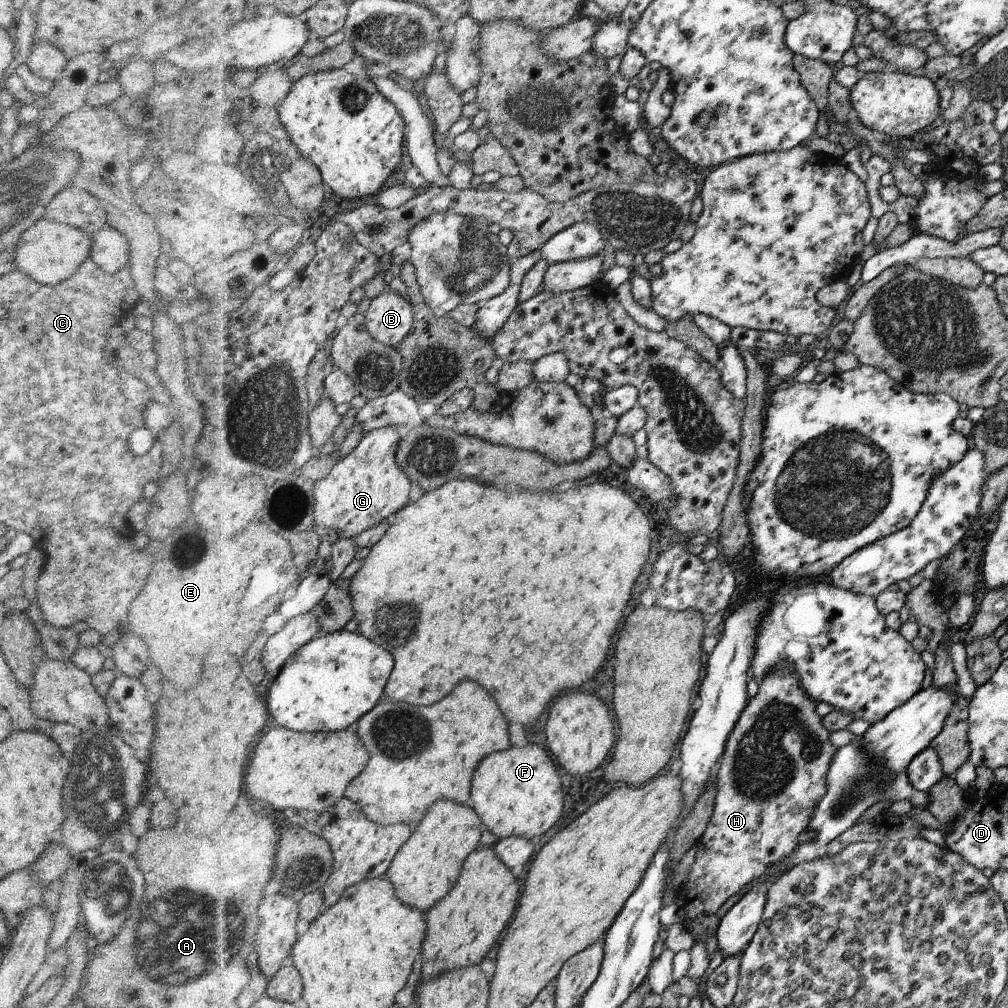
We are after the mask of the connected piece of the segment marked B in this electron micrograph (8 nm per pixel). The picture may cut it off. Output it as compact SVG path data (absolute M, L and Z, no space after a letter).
M388 289L372 301L365 317L371 335L391 347L400 347L415 323L414 308L408 298Z

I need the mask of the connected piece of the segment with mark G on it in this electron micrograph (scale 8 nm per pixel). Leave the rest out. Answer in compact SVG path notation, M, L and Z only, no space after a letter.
M386 427L366 434L361 443L348 456L335 464L325 479L317 482L314 491L316 498L314 531L322 541L334 544L344 538L357 538L363 532L383 523L392 514L398 515L403 508L412 503L410 494L413 494L414 481L403 469L397 457L397 450L404 434L405 431L400 427Z

